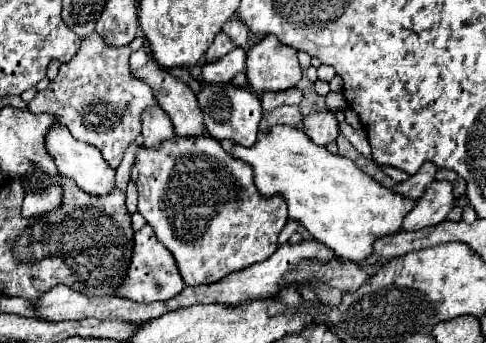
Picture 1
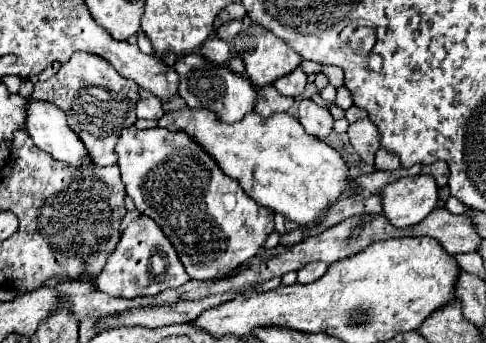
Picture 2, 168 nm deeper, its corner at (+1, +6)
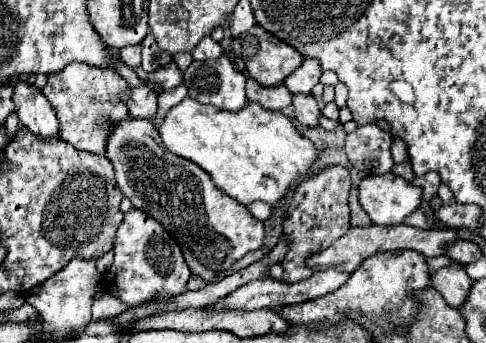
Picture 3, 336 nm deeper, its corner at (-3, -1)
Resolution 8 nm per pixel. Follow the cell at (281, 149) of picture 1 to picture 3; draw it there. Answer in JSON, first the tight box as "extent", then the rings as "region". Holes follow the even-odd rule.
{"extent":[158,96,316,204],"region":[[[186,96],[166,112],[158,132],[172,154],[198,164],[210,174],[216,188],[240,204],[256,200],[266,204],[278,202],[292,190],[300,174],[310,172],[316,160],[316,148],[296,132],[288,116],[282,112],[268,112],[256,102],[248,102],[240,112],[224,112]]]}

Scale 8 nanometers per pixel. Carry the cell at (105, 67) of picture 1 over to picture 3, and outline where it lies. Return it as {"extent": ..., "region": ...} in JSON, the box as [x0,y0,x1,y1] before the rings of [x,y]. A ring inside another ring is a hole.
{"extent":[42,62,130,154],"region":[[[72,62],[60,70],[60,74],[48,76],[42,94],[52,104],[58,122],[60,122],[60,138],[72,144],[76,150],[92,152],[92,154],[106,154],[106,138],[116,122],[128,116],[126,104],[120,100],[120,94],[126,92],[130,86],[124,78],[120,78],[112,68],[90,66],[82,62]]]}

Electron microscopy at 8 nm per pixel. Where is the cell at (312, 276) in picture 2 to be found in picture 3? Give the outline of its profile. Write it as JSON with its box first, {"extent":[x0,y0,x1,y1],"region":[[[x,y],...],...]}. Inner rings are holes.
{"extent":[282,164,350,284],"region":[[[332,164],[320,172],[306,176],[294,190],[290,206],[286,208],[286,216],[282,220],[282,236],[288,244],[288,252],[282,260],[282,282],[294,284],[312,276],[312,270],[304,264],[304,260],[312,252],[320,252],[320,248],[328,248],[332,240],[338,240],[350,228],[350,208],[348,208],[348,190],[350,190],[350,174],[344,166]]]}

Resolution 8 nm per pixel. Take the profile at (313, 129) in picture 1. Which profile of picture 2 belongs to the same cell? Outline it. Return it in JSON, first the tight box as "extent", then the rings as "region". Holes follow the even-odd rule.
{"extent":[300,99,334,139],"region":[[[310,99],[300,101],[300,125],[304,127],[306,133],[318,139],[324,139],[332,131],[332,123],[334,123],[334,117],[330,115],[328,109],[316,105]]]}

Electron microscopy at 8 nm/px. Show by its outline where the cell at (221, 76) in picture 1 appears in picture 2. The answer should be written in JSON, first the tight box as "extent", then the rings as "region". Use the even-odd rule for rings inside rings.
{"extent":[200,37,232,65],"region":[[[210,37],[210,39],[202,45],[200,53],[202,53],[204,59],[208,59],[208,61],[212,61],[212,63],[216,63],[216,65],[228,65],[228,61],[230,61],[230,57],[232,57],[228,43],[224,43],[222,39],[216,39],[216,37]]]}

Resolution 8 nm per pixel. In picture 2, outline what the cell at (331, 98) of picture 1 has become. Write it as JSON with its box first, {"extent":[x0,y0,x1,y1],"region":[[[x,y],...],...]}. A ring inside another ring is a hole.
{"extent":[334,85,352,111],"region":[[[344,85],[336,89],[336,101],[334,101],[334,105],[342,107],[344,111],[346,111],[348,107],[352,107],[352,97],[350,97],[350,93],[348,93],[348,89],[346,89]]]}

